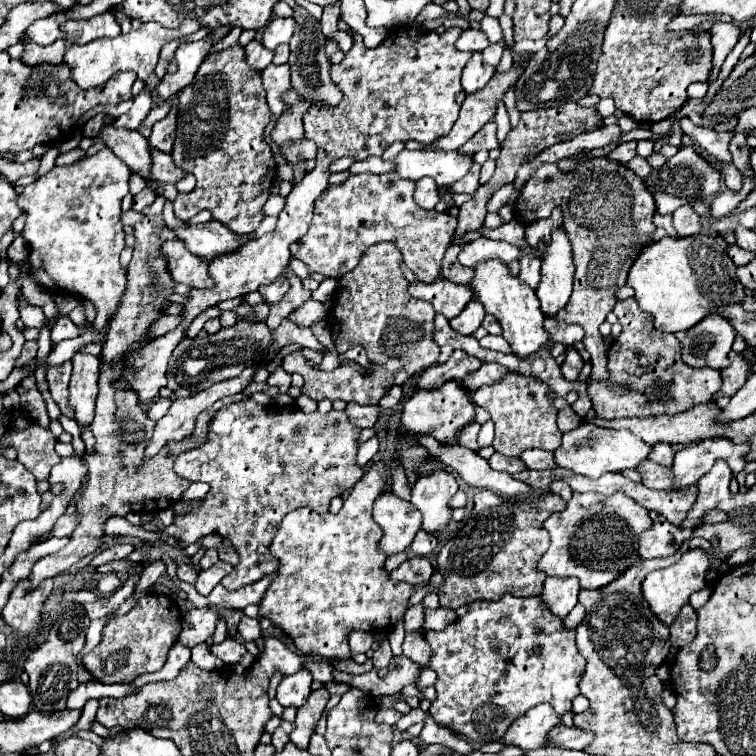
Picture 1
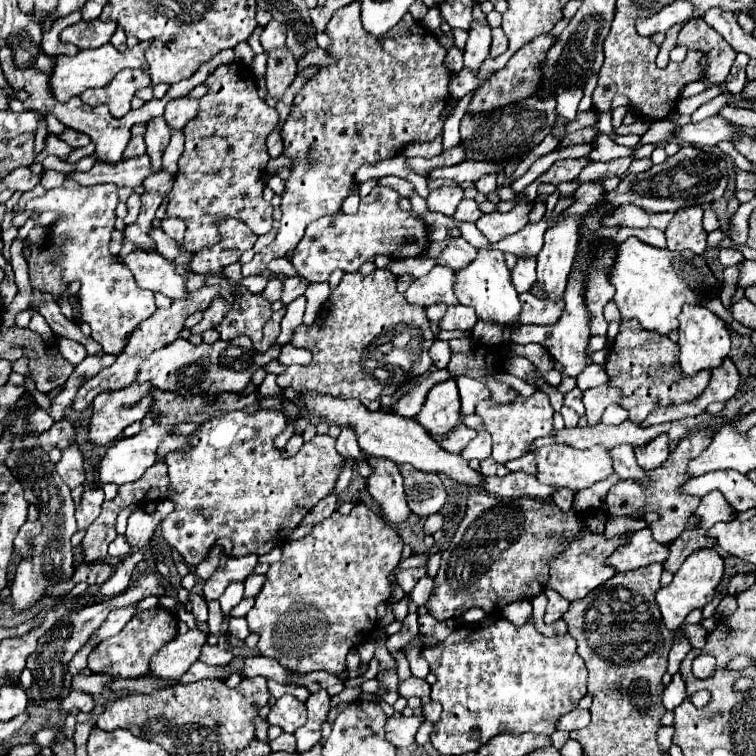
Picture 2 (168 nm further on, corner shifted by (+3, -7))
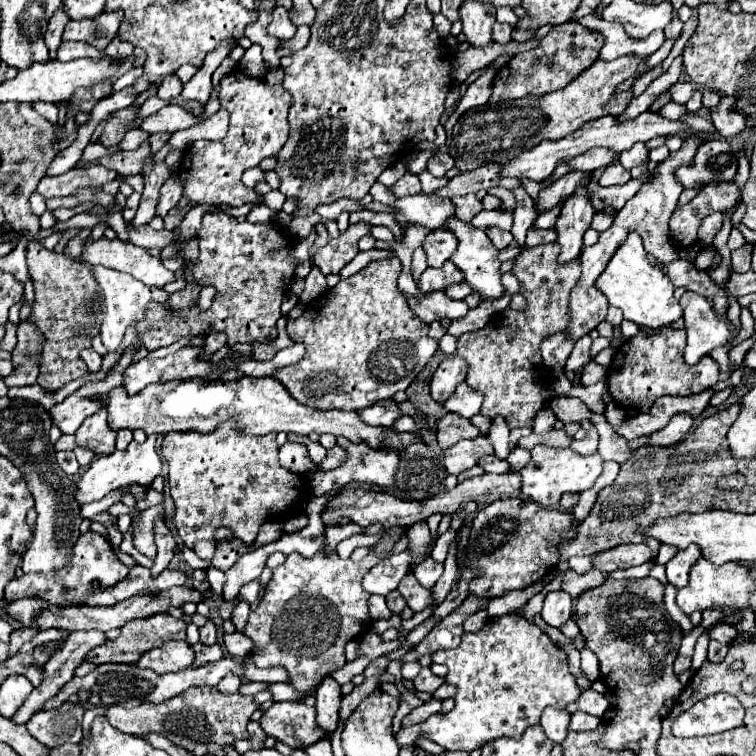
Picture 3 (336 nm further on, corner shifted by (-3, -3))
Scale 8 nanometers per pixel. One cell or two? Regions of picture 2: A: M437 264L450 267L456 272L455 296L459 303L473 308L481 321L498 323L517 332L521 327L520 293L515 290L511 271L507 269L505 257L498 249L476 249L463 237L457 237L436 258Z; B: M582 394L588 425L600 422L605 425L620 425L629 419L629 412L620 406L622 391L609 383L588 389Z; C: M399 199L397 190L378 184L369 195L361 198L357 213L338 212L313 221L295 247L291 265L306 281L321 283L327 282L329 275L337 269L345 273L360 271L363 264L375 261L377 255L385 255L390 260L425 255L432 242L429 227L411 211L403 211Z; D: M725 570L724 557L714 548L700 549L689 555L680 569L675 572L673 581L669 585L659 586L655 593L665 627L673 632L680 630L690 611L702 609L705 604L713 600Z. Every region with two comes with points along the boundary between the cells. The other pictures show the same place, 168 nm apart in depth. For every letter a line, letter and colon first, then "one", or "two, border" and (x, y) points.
A: two, border (478, 250), (473, 260), (455, 271)
B: two, border (619, 404), (609, 404), (602, 411), (600, 421)
C: one
D: one

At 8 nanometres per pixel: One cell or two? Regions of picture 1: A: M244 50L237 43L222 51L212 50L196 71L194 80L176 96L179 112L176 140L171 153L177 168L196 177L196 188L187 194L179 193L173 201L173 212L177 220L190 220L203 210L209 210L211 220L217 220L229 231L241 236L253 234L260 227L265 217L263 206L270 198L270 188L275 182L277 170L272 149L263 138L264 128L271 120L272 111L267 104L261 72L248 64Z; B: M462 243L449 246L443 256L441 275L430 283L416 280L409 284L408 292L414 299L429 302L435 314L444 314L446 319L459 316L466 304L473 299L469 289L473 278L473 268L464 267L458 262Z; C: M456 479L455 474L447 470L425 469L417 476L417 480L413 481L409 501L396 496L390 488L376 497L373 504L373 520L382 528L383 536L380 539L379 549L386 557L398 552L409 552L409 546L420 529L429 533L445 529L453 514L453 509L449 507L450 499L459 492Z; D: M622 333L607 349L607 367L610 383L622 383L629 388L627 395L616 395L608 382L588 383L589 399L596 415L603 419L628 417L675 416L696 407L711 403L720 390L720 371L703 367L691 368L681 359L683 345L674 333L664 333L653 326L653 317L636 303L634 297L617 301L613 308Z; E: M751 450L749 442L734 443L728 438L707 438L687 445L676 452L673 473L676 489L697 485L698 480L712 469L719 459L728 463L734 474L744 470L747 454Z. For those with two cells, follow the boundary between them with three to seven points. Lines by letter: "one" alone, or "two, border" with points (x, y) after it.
A: one
B: two, border (440, 275), (455, 283), (469, 286)
C: two, border (408, 501), (419, 511), (421, 528)
D: one
E: one

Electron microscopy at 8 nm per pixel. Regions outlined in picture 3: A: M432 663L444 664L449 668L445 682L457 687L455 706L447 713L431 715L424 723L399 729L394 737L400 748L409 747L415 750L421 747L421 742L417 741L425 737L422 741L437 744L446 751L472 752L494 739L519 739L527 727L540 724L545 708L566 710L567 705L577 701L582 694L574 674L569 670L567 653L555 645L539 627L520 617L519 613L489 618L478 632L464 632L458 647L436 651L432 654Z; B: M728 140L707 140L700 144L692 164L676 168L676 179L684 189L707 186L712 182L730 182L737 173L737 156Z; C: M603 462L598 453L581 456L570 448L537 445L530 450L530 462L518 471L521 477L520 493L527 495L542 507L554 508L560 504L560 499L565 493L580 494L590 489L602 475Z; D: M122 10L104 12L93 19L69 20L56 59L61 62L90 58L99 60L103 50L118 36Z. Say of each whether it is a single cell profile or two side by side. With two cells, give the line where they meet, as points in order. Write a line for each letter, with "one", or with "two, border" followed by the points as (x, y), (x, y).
A: one
B: one
C: one
D: two, border (62, 42), (86, 42), (101, 52)

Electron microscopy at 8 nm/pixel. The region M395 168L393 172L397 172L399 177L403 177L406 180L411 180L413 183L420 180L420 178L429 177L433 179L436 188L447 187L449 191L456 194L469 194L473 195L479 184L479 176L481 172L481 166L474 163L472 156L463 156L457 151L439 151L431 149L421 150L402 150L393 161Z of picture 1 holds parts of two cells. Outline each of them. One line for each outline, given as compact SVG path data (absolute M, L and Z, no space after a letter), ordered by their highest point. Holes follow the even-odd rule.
M431 149L402 150L393 161L399 177L413 183L420 178L433 179L436 188L449 187L468 175L474 163L472 156L463 156L457 151L439 151Z
M476 163L473 164L467 176L464 176L457 182L453 182L452 185L449 185L449 191L454 192L456 194L464 193L473 195L476 190L478 190L478 187L481 186L479 184L480 172L481 166Z

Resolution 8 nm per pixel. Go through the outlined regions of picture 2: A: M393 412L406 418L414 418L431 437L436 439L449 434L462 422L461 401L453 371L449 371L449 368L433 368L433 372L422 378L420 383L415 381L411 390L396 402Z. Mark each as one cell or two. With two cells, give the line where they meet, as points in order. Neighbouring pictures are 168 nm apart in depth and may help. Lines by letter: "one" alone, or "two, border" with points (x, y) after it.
A: two, border (455, 379), (449, 378), (437, 382), (428, 391), (422, 406), (413, 417)

